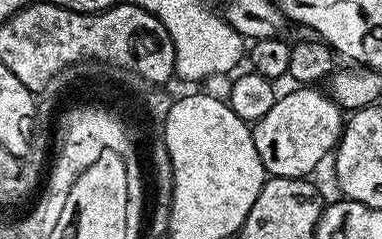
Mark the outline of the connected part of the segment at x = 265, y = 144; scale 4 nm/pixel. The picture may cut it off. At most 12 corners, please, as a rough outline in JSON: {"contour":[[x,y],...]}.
{"contour":[[291,88],[254,123],[268,175],[307,178],[345,114],[319,88]]}

